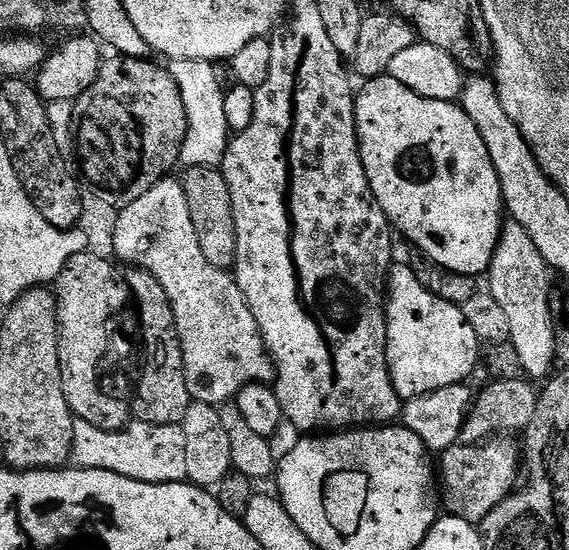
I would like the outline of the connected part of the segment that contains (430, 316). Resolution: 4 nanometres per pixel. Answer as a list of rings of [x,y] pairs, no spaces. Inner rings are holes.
[[[392,263],[385,285],[385,311],[387,369],[400,400],[406,402],[445,386],[470,381],[475,367],[480,367],[481,345],[469,322],[465,322],[462,307],[429,294],[417,282],[410,263]]]

